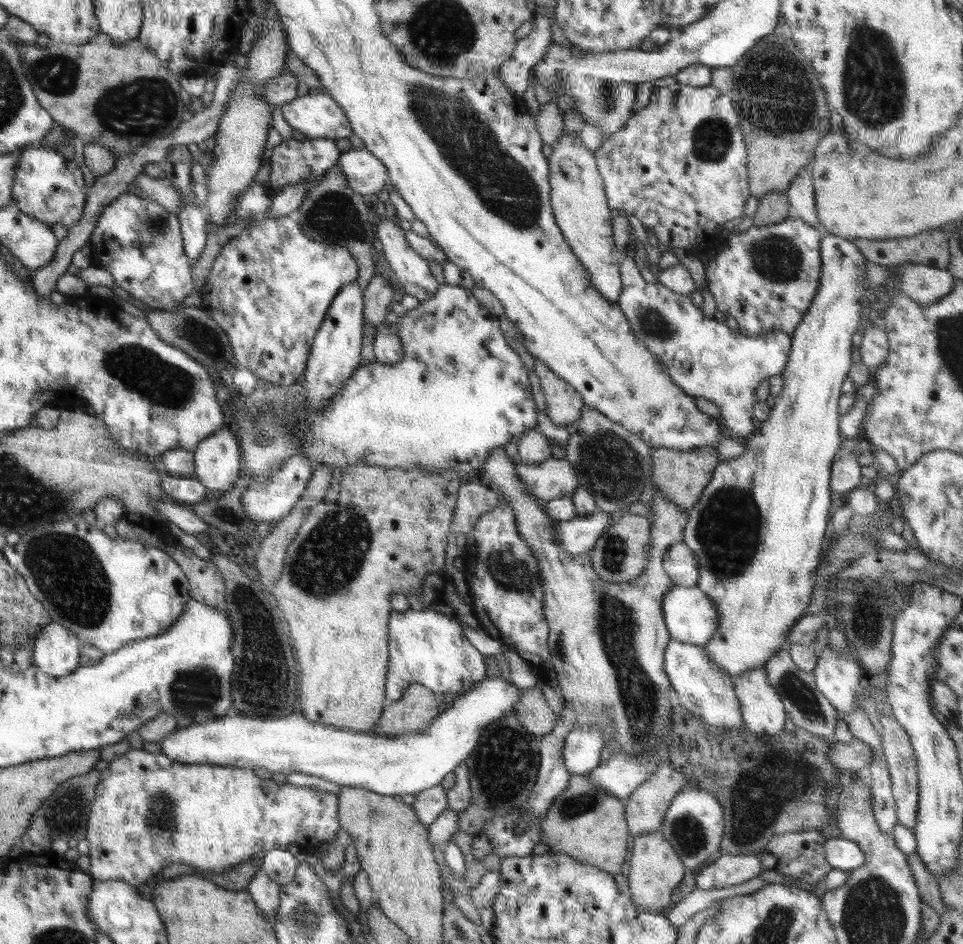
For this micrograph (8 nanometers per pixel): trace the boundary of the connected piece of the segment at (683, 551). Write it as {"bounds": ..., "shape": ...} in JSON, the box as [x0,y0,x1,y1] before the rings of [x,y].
{"bounds":[662,542,700,586],"shape":[[[678,542],[664,554],[662,562],[664,572],[672,579],[672,582],[680,586],[694,586],[700,578],[698,558],[692,554],[692,550],[684,542]]]}

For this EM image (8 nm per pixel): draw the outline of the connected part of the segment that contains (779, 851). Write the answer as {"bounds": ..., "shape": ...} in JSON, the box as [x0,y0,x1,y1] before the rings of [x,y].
{"bounds":[758,827,833,884],"shape":[[[816,827],[807,831],[790,831],[771,838],[766,847],[758,854],[762,858],[764,870],[775,870],[778,874],[784,874],[798,878],[800,881],[817,884],[833,868],[826,862],[824,844],[826,837]]]}

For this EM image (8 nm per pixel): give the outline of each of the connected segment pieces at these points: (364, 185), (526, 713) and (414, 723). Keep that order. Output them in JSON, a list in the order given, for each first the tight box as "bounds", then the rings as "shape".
[{"bounds":[338,148,388,194],"shape":[[[366,148],[351,149],[342,153],[338,162],[348,185],[361,194],[378,194],[388,181],[387,168]]]},{"bounds":[516,687,557,738],"shape":[[[538,687],[519,690],[516,700],[516,719],[538,738],[551,734],[557,720]]]},{"bounds":[368,683,440,737],"shape":[[[411,683],[400,700],[384,707],[381,718],[368,732],[384,737],[422,733],[440,714],[440,702],[440,695],[426,686]]]}]

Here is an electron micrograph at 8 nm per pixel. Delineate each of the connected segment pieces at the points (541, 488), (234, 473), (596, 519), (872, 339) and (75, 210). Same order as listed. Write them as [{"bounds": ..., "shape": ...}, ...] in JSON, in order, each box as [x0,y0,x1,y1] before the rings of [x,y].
[{"bounds":[516,456,579,503],"shape":[[[550,456],[544,462],[534,464],[517,462],[516,473],[526,491],[542,503],[571,496],[579,487],[576,471],[566,458],[554,459]]]},{"bounds":[194,428,242,491],"shape":[[[222,428],[212,433],[208,438],[201,440],[194,450],[195,474],[194,476],[208,490],[233,491],[234,484],[242,476],[241,452],[238,440],[232,428]]]},{"bounds":[555,512,615,556],"shape":[[[595,512],[591,516],[575,516],[572,520],[555,520],[556,537],[562,549],[570,555],[576,556],[580,553],[588,553],[592,550],[598,537],[615,520],[611,514],[606,512]]]},{"bounds":[859,324,890,375],"shape":[[[873,324],[865,327],[863,332],[859,351],[862,356],[862,362],[874,375],[885,364],[886,356],[890,352],[886,331],[881,330]]]},{"bounds":[11,145,86,228],"shape":[[[26,145],[18,166],[16,166],[15,186],[12,186],[11,200],[20,206],[24,213],[40,219],[49,226],[58,223],[65,228],[76,225],[84,212],[84,200],[86,200],[86,182],[82,178],[82,172],[73,160],[66,160],[62,153],[50,147],[41,145]]]}]

